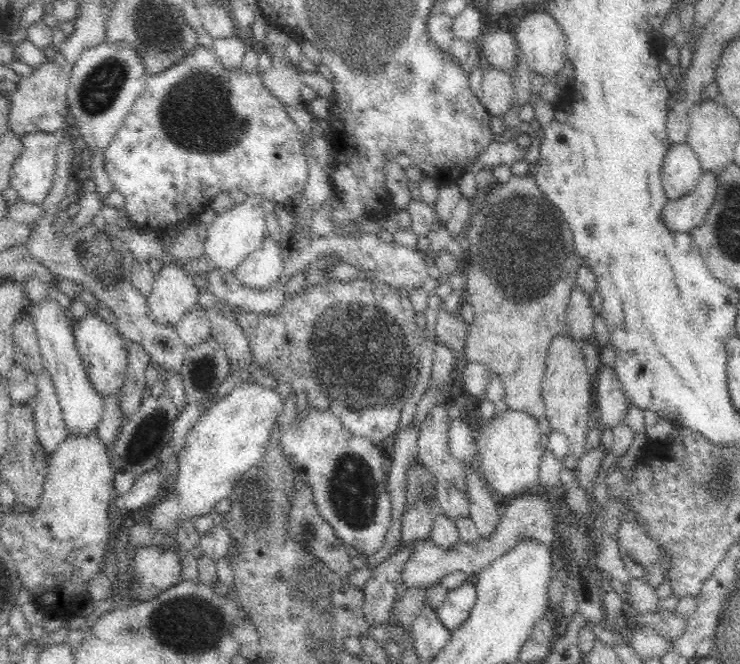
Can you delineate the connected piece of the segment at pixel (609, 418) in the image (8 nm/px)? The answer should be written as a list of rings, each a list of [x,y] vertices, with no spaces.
[[[601,366],[595,382],[596,401],[594,402],[594,411],[596,419],[601,427],[610,426],[612,429],[623,422],[627,411],[628,403],[626,403],[625,394],[623,393],[621,384],[617,379],[613,367]]]

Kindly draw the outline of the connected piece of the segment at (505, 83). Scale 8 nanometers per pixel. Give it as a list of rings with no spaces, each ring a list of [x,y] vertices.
[[[496,67],[484,71],[478,98],[490,116],[502,116],[510,108],[513,82],[509,73]]]

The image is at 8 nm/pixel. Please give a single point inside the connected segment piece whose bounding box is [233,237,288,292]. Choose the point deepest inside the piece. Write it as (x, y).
(261, 271)

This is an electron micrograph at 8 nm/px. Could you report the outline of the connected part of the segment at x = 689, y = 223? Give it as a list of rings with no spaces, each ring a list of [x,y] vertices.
[[[705,172],[696,189],[687,196],[669,201],[664,210],[664,223],[674,233],[690,233],[702,227],[715,206],[719,194],[720,172]]]

